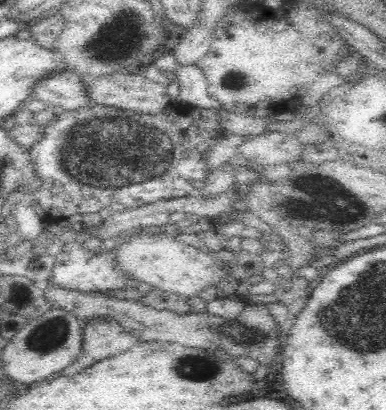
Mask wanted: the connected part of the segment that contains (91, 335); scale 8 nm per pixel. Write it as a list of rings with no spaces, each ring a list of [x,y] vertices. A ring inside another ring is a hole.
[[[92,318],[81,320],[82,351],[73,365],[61,371],[61,375],[75,375],[81,367],[89,367],[105,357],[123,353],[125,349],[139,343],[139,338],[129,334],[125,328],[113,318]]]

